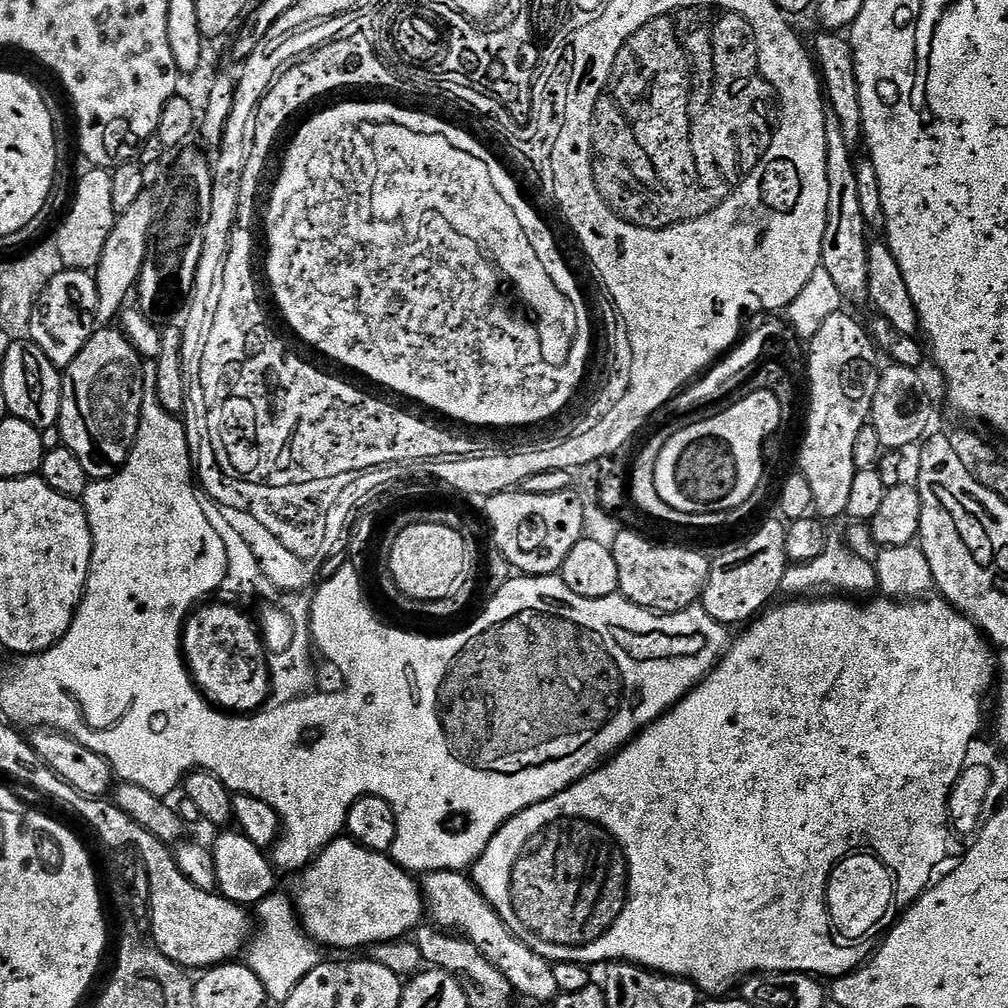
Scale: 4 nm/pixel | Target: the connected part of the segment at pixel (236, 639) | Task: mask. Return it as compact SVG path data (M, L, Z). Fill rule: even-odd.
M220 604L205 606L189 613L182 631L176 628L172 648L178 658L178 667L184 668L185 682L192 687L194 698L200 700L203 708L208 708L209 714L221 716L224 724L232 722L232 716L252 716L252 723L256 723L258 717L264 715L271 695L271 673L266 666L268 656L263 639L255 623L251 623L240 611Z

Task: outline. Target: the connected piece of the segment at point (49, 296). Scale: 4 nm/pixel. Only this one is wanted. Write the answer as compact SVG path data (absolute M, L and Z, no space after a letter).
M91 271L59 272L48 283L46 290L42 290L30 322L30 339L40 347L42 354L46 354L46 358L50 358L55 368L66 370L70 362L78 358L78 350L86 346L86 342L97 327L96 307L99 304L96 278Z

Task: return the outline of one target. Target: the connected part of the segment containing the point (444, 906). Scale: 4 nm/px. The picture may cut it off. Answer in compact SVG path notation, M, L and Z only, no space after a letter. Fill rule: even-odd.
M430 872L423 877L422 895L426 912L433 916L435 927L452 934L463 934L478 950L505 975L517 997L525 996L536 1004L551 1005L561 995L554 979L552 961L534 954L502 922L502 918L490 906L490 902L464 872Z

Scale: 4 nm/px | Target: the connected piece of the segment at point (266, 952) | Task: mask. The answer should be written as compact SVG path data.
M279 894L267 896L260 901L254 916L258 921L258 935L247 945L246 963L254 970L254 974L258 974L258 978L262 978L262 986L269 1001L283 1002L290 998L294 986L298 986L298 982L302 982L302 978L306 978L310 970L314 970L322 963L321 949L315 940L305 936L293 901L289 897L287 900Z

